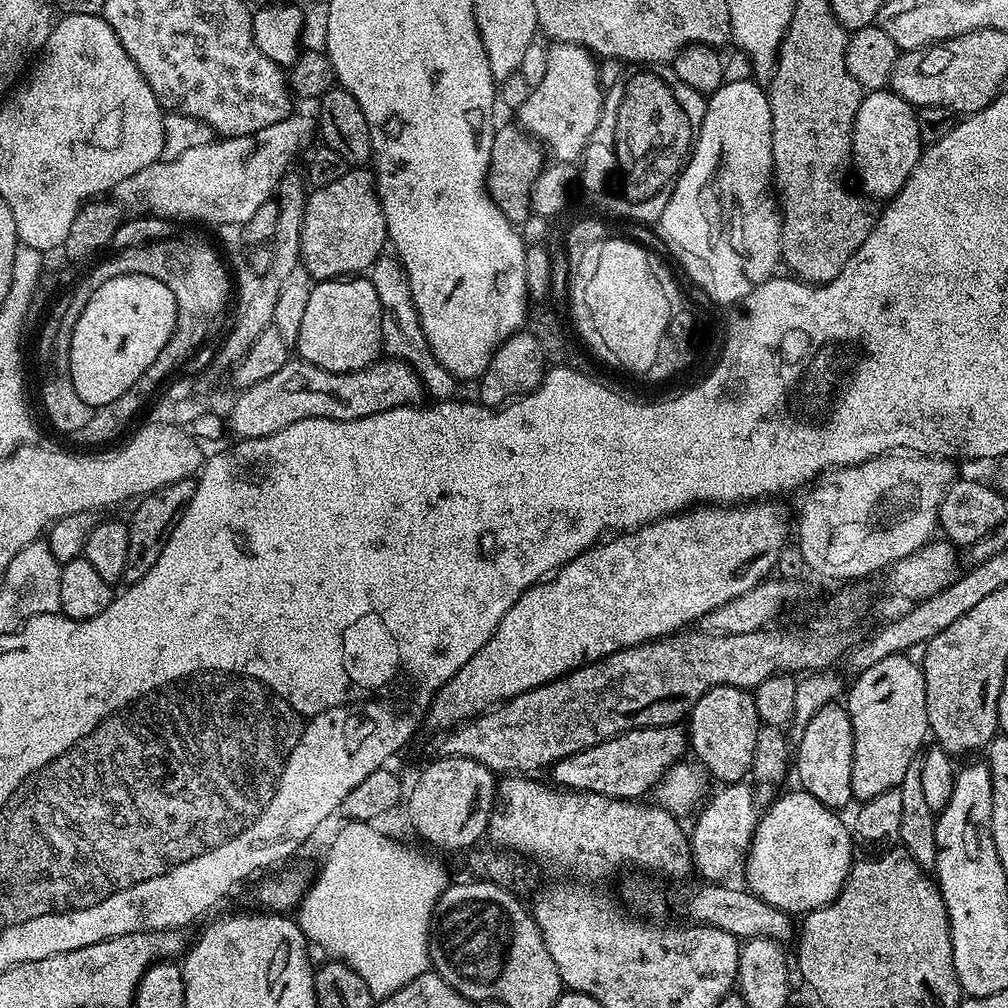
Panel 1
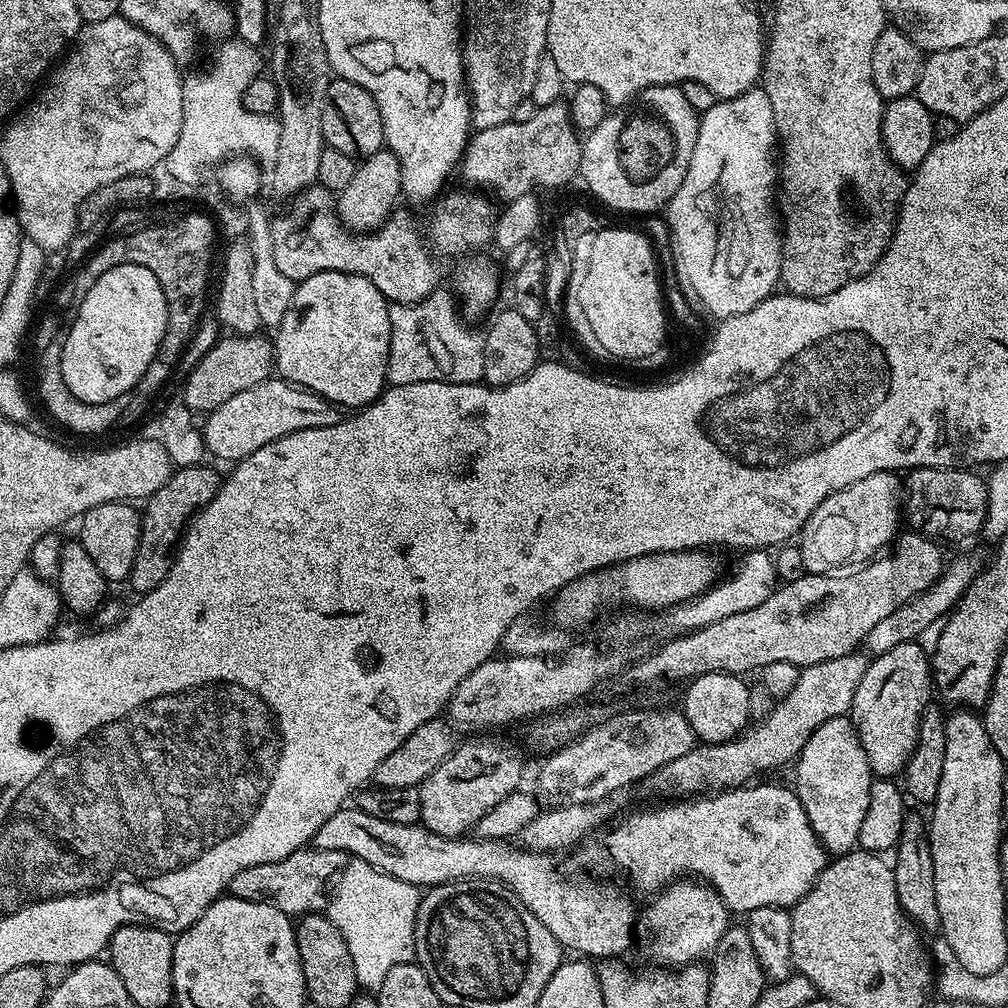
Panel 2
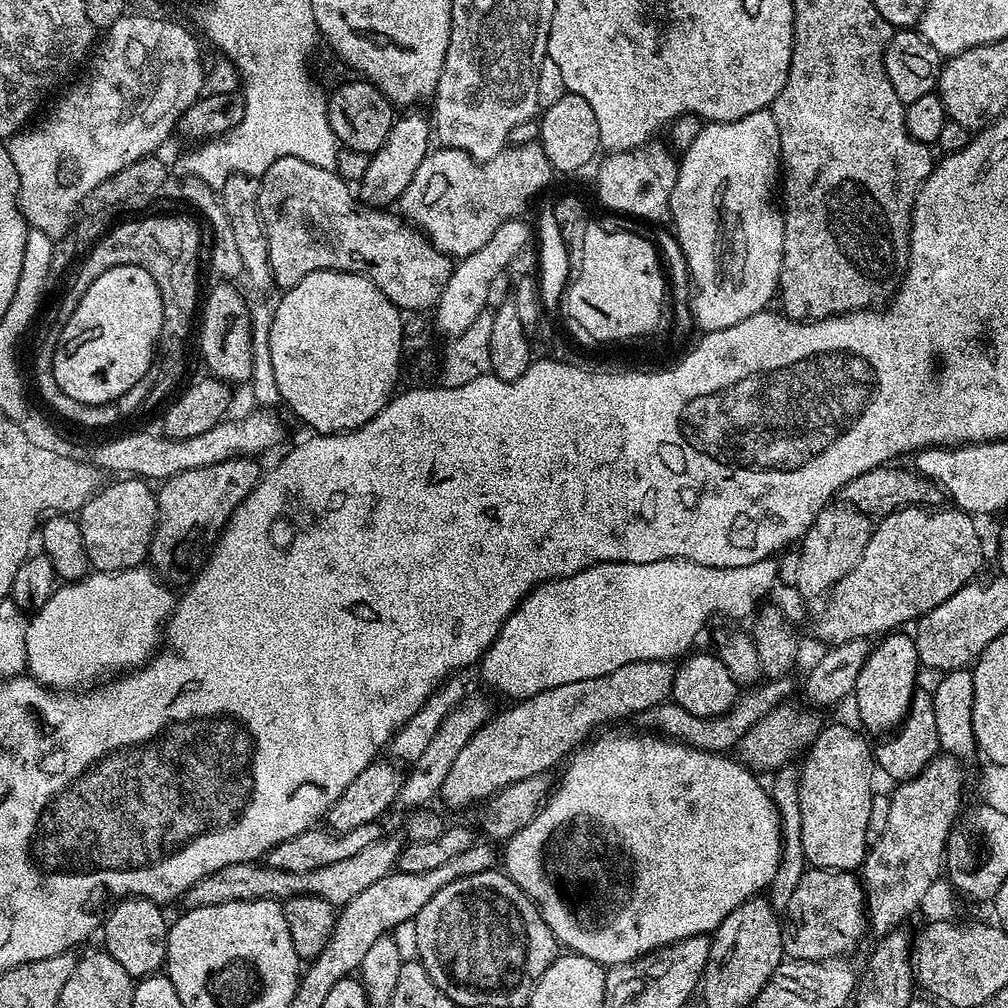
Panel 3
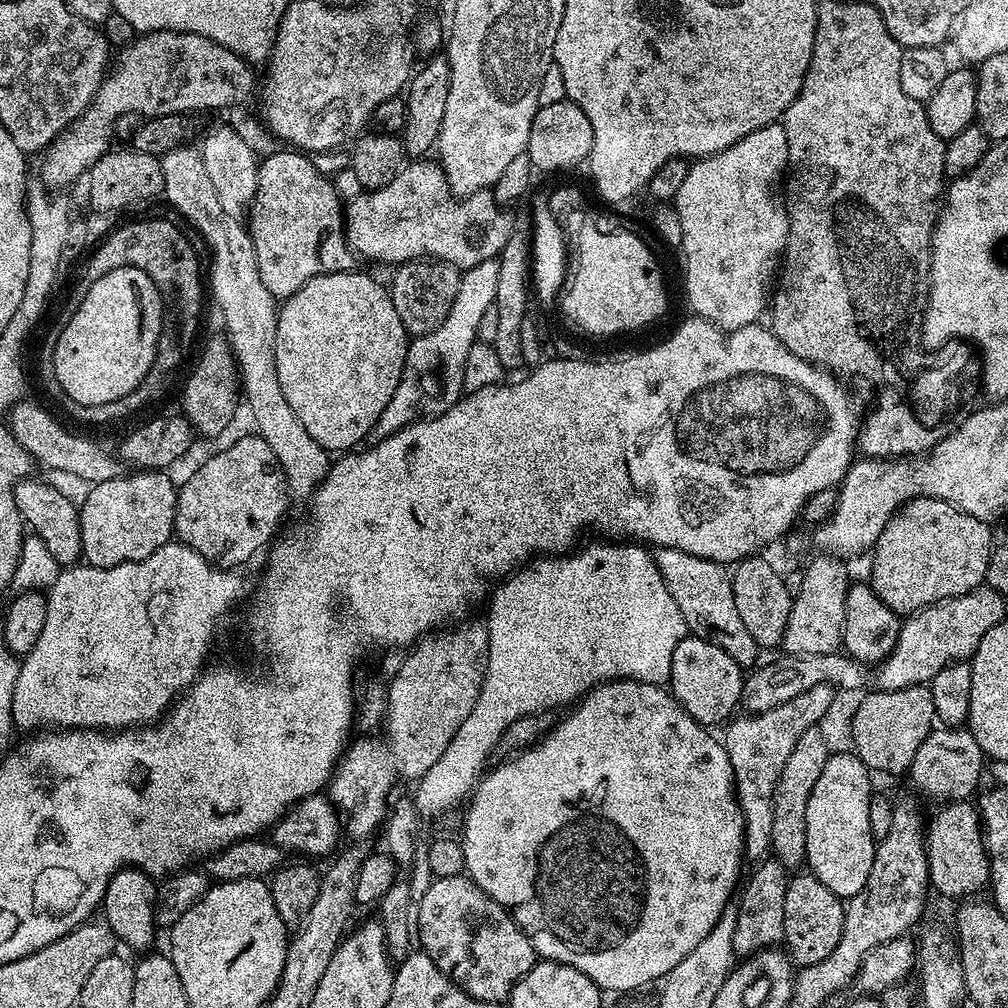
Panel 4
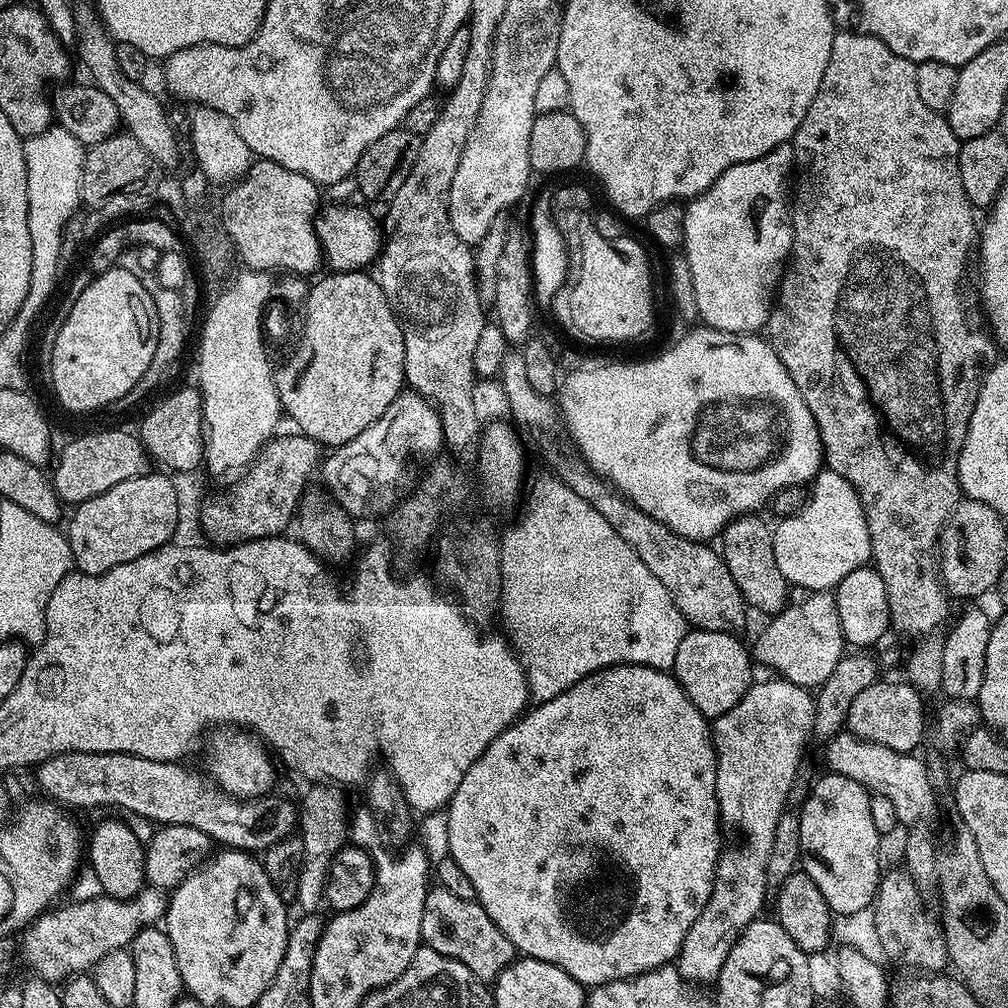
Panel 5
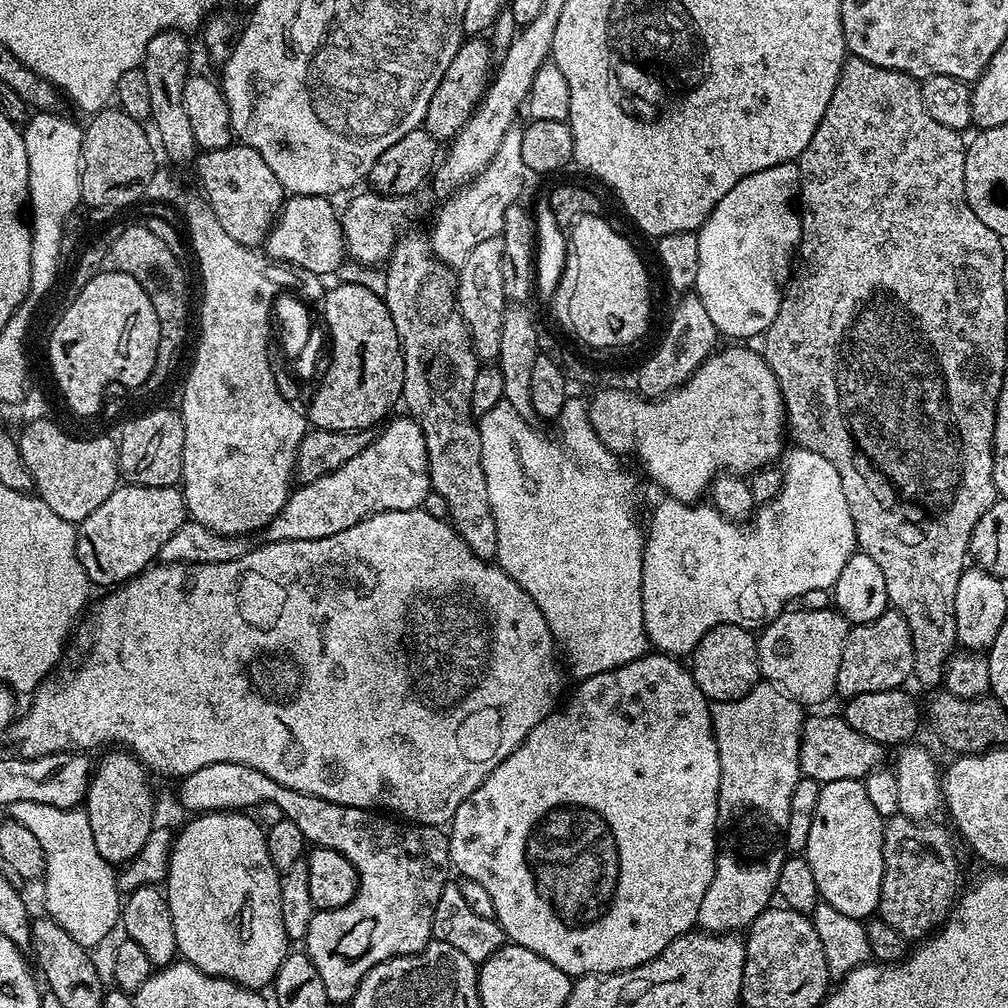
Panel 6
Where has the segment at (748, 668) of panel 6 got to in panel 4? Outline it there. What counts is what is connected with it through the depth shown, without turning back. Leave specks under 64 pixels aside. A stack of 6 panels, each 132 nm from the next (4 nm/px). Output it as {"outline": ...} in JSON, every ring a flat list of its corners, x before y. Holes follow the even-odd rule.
{"outline":[[688,634,682,642,678,642,678,646,674,646,670,691,673,698,684,707,686,714,690,714,690,718,699,724,723,725,737,711,735,708,741,707,745,679,740,664,734,662,734,658,730,658,722,646,714,646,714,642,706,642]]}

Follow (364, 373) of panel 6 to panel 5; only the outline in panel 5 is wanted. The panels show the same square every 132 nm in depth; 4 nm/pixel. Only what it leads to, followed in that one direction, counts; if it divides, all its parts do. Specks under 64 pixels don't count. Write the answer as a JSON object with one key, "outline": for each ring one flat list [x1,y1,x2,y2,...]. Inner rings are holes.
{"outline":[[364,270,332,272,309,290,308,301,304,304,304,333,300,336,300,345,275,373,276,393,280,395,280,407,287,419,289,416,303,435,329,449,339,448,341,444,358,438,366,426,374,426,406,384,404,335,400,321,388,305,379,279,372,277,371,280,368,274]]}

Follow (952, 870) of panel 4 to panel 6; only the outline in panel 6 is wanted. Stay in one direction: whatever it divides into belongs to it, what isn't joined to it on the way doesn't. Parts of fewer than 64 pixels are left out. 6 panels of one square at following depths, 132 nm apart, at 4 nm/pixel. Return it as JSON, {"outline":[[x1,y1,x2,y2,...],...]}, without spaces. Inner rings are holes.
{"outline":[[809,715,805,719,804,728,800,731,800,771,807,779,816,780,821,785,839,780,864,780,875,768,879,768,885,763,884,752,886,752,885,745,858,734,858,730,854,730,854,726,850,726,839,715]]}

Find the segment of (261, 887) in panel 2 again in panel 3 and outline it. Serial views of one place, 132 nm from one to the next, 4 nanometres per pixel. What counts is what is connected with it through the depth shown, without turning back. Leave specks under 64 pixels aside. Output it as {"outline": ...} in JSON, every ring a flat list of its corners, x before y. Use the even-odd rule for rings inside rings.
{"outline":[[381,835,380,839,367,844,362,851,350,858,342,858,342,862,334,862,334,866,322,866,318,870,310,870,304,874,294,874,290,870,274,870,266,862,250,864,231,864,222,866,214,874,206,874,182,897,185,909,202,906,222,906,222,902,242,902,243,900,289,900,292,896,317,896,333,906,343,906,350,902,368,886,380,878,384,878,397,867,400,852,406,840,403,835]]}

